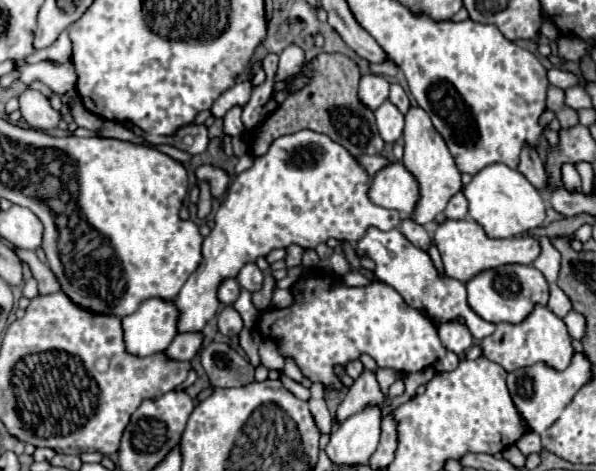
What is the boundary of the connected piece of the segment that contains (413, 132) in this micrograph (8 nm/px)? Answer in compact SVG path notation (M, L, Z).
M411 107L405 115L405 155L403 155L405 169L415 177L419 183L419 201L415 205L415 211L411 215L411 221L419 225L429 225L437 219L439 213L443 213L447 201L461 191L461 173L441 139L441 135L435 131L429 115L421 107Z

